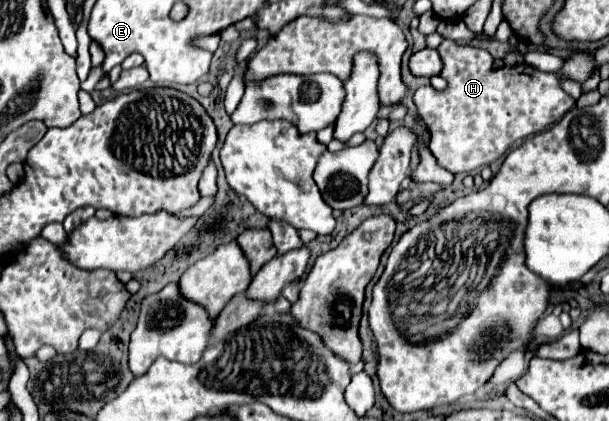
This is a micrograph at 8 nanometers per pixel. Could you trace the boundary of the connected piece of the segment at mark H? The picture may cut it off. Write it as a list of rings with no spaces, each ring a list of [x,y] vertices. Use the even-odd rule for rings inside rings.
[[[442,41],[442,45],[438,47],[438,53],[444,61],[440,75],[448,81],[448,87],[444,91],[436,91],[434,87],[420,87],[414,93],[414,103],[418,107],[422,121],[426,123],[426,127],[430,131],[428,147],[430,147],[432,155],[438,159],[438,163],[444,169],[452,171],[454,175],[494,163],[498,157],[502,157],[506,153],[506,149],[514,141],[540,133],[550,123],[554,125],[576,103],[574,97],[570,97],[560,87],[560,81],[556,79],[556,75],[538,71],[528,63],[516,63],[512,67],[504,65],[500,69],[492,69],[494,59],[486,49],[472,47],[472,45],[460,45],[456,41]],[[510,115],[514,115],[514,121],[486,121],[486,119],[512,119]]]

